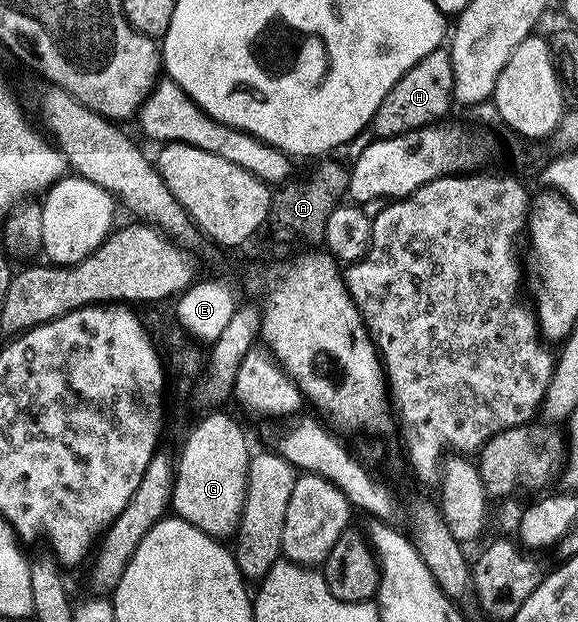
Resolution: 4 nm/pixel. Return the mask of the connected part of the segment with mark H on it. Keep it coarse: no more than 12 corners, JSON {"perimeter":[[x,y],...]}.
{"perimeter":[[450,50],[421,57],[371,118],[376,139],[446,120]]}

